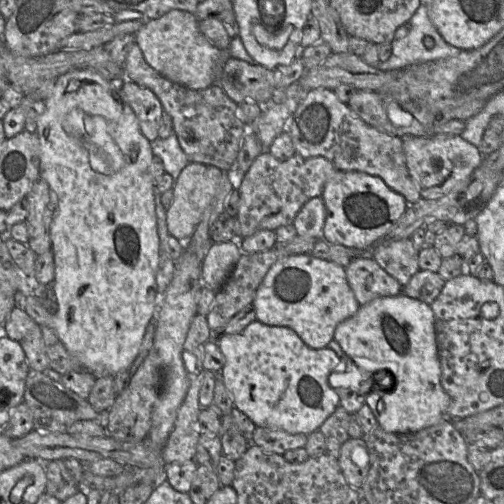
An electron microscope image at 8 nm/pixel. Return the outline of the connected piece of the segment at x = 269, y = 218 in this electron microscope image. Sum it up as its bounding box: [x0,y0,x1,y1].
[237,151,339,240]

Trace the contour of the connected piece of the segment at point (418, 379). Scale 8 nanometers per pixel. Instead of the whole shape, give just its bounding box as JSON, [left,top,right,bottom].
[334,291,451,434]

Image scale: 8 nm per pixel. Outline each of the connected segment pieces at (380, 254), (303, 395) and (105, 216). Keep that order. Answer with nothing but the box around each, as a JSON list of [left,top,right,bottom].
[[365,238,420,288],[216,320,341,435],[14,69,163,379]]

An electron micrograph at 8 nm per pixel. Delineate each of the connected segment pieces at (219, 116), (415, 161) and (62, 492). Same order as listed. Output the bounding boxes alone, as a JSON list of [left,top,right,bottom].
[[124,42,245,172],[403,135,484,200],[37,459,78,502]]

